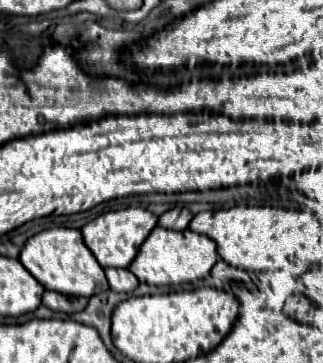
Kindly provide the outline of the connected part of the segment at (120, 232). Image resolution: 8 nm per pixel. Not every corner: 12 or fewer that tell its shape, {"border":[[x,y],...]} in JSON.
{"border":[[144,208],[106,212],[82,228],[102,268],[128,268],[158,226]]}

